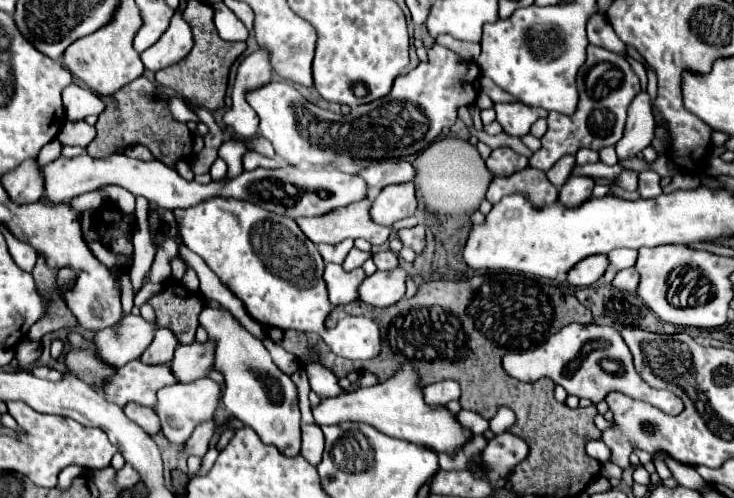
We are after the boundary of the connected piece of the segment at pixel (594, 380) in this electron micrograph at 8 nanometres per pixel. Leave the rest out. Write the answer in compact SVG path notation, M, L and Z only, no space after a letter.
M568 324L560 332L556 332L544 346L527 350L510 350L504 356L504 370L516 380L536 382L540 378L550 378L568 394L588 398L592 404L604 400L608 392L618 390L630 398L648 402L664 410L666 414L682 412L682 400L676 394L668 390L656 390L636 374L628 346L624 344L622 336L610 326Z

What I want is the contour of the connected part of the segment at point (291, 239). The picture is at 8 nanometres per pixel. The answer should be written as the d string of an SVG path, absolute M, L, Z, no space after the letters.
M212 198L186 210L174 210L174 216L182 224L184 244L196 252L220 282L244 302L246 312L256 322L280 330L324 332L324 320L332 310L326 282L322 278L324 260L320 258L316 244L302 234L292 218L272 214L254 202L240 202L236 198Z

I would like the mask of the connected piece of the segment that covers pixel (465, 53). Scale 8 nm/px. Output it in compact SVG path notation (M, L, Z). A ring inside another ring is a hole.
M443 34L436 38L436 42L451 49L463 59L476 61L481 52L479 43L464 42L454 39L452 36Z

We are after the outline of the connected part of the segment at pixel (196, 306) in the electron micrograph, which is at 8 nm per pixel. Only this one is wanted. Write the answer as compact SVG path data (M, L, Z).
M166 282L164 288L154 294L148 304L156 312L160 328L168 328L176 334L180 344L192 344L198 328L198 314L204 308L204 300L196 292L188 292L182 284Z

